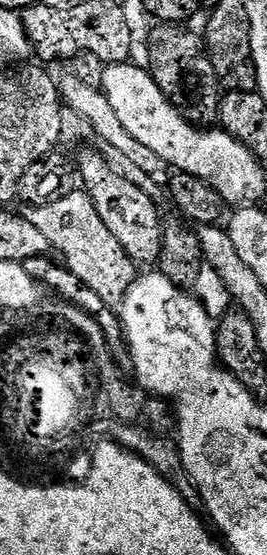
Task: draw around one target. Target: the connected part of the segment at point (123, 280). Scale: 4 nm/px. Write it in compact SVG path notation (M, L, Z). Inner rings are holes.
M79 191L59 201L47 201L33 206L35 209L25 210L24 215L34 227L39 228L44 239L50 241L51 250L62 253L64 260L76 276L82 277L87 290L98 293L105 299L121 299L136 280L136 262L126 253L124 247L112 235L98 214L94 201L89 193Z

